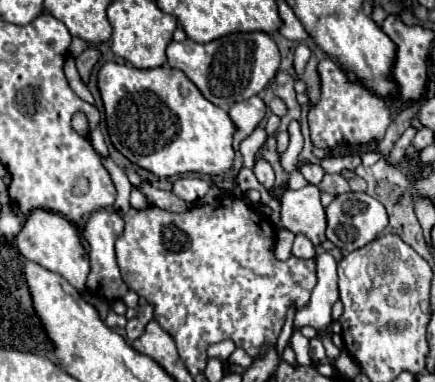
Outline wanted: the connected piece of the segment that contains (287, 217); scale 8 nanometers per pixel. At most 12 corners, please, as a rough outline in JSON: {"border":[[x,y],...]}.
{"border":[[308,184],[282,196],[280,226],[322,242],[320,190]]}

